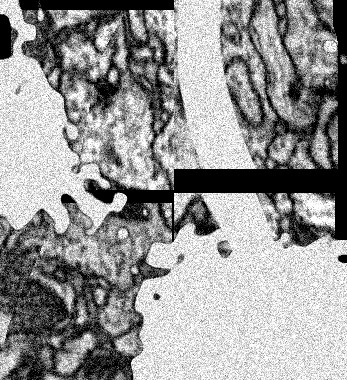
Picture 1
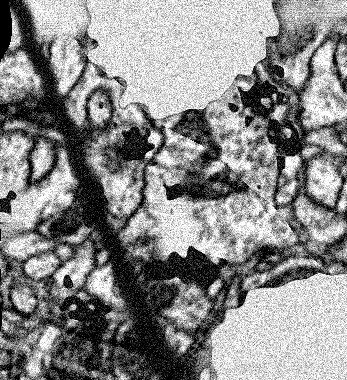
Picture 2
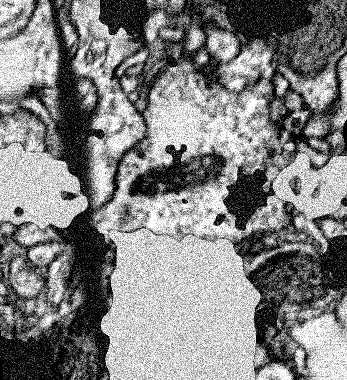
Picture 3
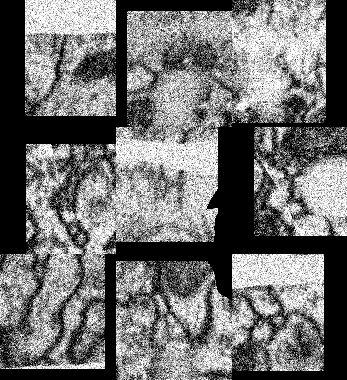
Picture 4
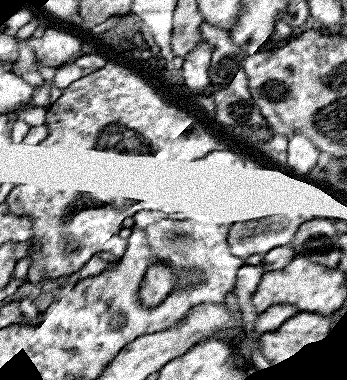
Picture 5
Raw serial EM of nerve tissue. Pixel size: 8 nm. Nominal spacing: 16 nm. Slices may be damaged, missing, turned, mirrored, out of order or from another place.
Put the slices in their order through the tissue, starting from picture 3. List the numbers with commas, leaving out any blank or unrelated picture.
3, 1, 4, 5, 2

